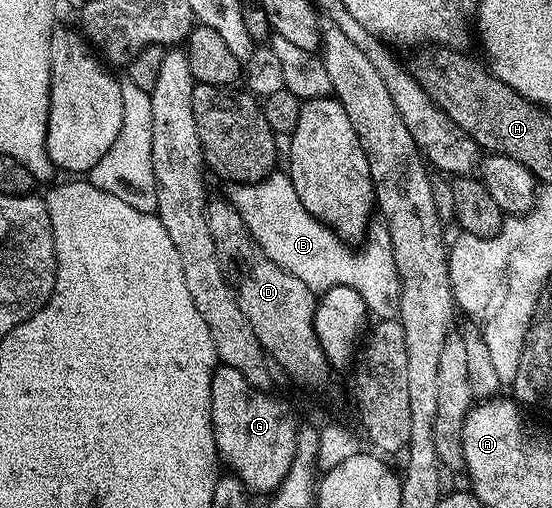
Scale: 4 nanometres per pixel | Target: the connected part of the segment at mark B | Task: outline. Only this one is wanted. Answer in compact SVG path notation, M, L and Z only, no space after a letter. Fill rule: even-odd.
M271 173L259 183L242 185L242 203L246 203L246 216L242 219L254 219L254 227L266 227L266 248L262 251L273 263L280 265L284 273L292 273L292 277L300 277L308 289L321 293L333 287L350 287L350 255L348 263L342 255L346 245L339 239L330 228L325 227L304 205L300 205L300 197L296 197L296 189L292 185L289 174Z

